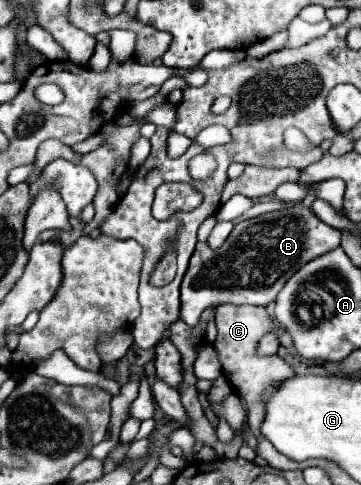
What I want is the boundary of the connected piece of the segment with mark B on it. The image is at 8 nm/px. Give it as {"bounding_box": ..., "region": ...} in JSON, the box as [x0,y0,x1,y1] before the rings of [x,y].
{"bounding_box":[179,203,341,327],"region":[[[303,203],[241,221],[233,227],[221,249],[213,251],[207,243],[197,243],[180,287],[179,319],[195,327],[201,313],[211,305],[267,305],[275,301],[277,293],[299,267],[337,247],[341,247],[341,231],[325,225]]]}

